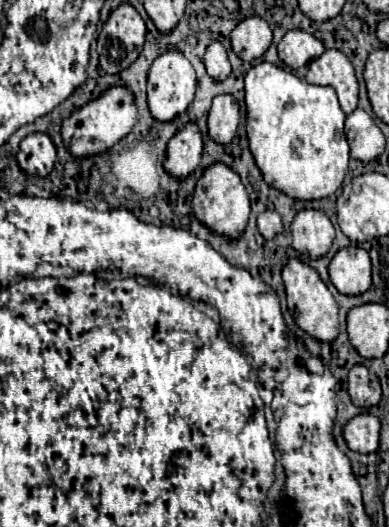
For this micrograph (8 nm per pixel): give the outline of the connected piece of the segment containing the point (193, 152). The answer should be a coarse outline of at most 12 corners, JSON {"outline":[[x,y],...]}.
{"outline":[[186,124],[170,138],[164,168],[188,178],[202,158],[202,136]]}

